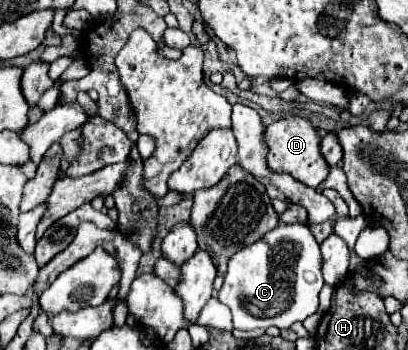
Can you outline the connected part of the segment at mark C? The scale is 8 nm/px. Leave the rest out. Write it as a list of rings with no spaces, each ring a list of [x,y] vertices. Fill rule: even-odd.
[[[280,224],[276,230],[270,230],[258,242],[246,246],[246,250],[238,250],[238,254],[230,258],[218,300],[232,310],[234,328],[238,330],[268,326],[284,330],[294,322],[304,322],[318,310],[322,286],[322,254],[308,226]]]

